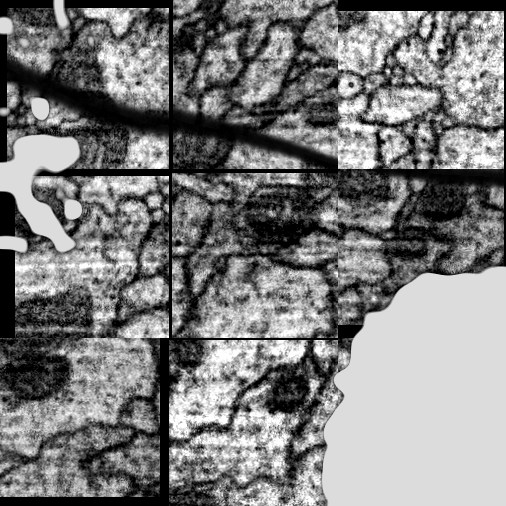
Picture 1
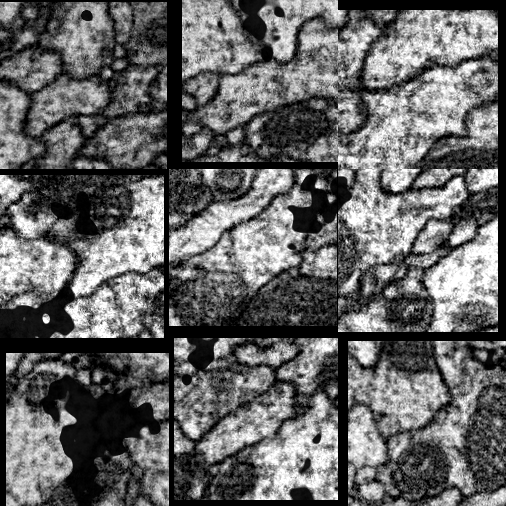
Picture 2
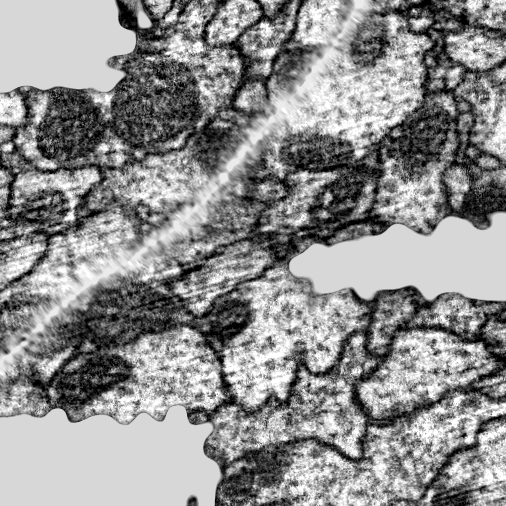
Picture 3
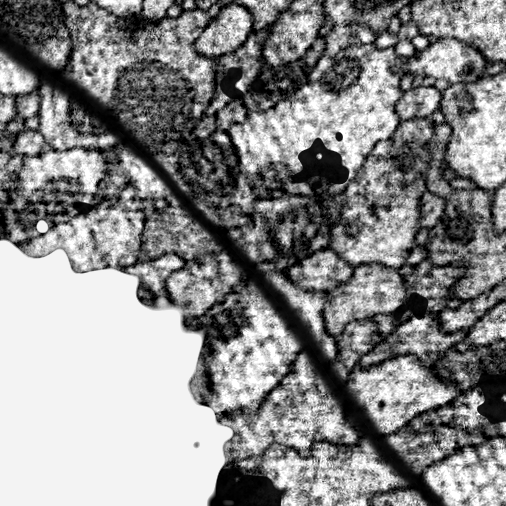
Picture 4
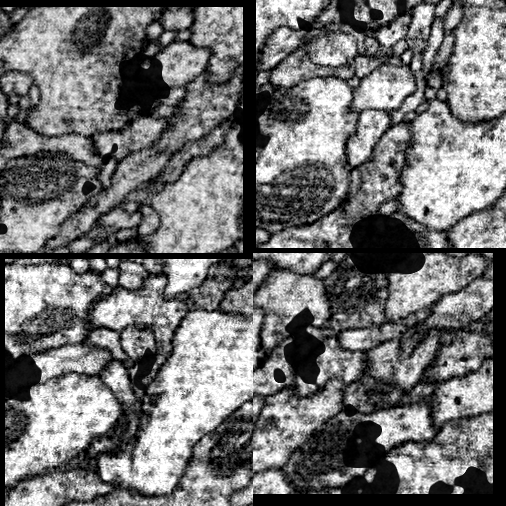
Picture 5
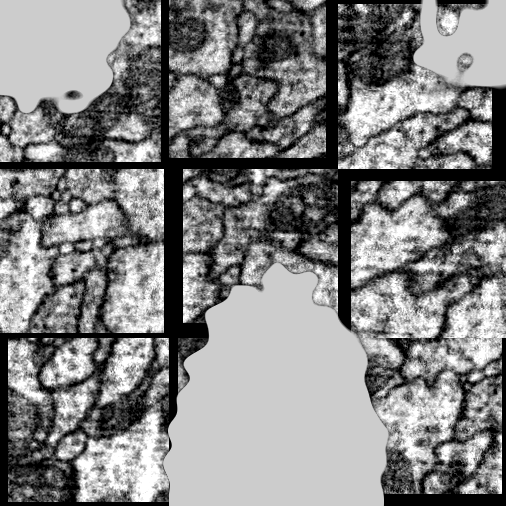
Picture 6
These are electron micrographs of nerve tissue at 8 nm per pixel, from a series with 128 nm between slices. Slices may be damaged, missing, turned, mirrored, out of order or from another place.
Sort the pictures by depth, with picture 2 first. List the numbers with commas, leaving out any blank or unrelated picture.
2, 3, 4, 6, 1, 5

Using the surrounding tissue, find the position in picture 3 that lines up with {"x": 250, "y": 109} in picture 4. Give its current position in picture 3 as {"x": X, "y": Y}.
{"x": 257, "y": 106}

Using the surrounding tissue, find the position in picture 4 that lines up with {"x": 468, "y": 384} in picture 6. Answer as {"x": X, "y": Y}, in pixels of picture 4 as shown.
{"x": 147, "y": 216}

